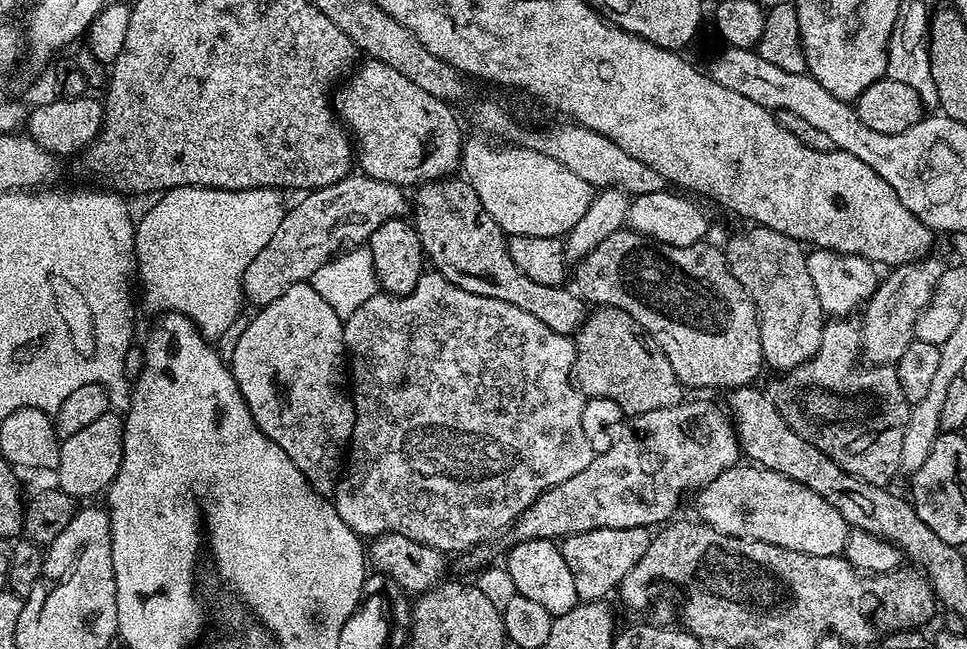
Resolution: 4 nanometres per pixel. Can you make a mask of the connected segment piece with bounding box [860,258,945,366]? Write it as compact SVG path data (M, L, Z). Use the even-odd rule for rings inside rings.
M925 258L923 260L911 260L909 264L898 264L891 269L892 272L888 277L881 279L876 285L876 292L868 300L866 307L863 309L864 322L860 329L860 351L863 359L869 365L895 365L898 358L902 358L902 354L906 351L906 346L910 346L910 342L916 334L916 319L920 317L920 313L932 300L932 290L936 283L939 282L940 276L944 273L945 265L939 264L933 258Z

